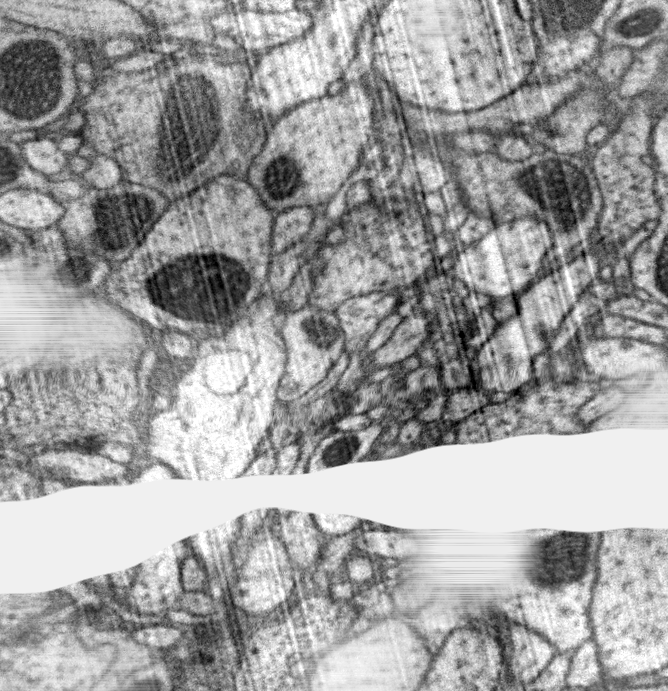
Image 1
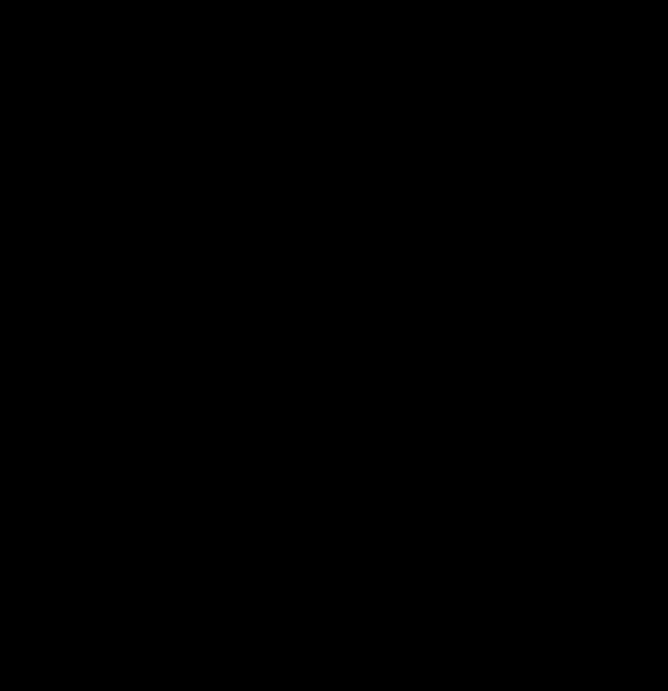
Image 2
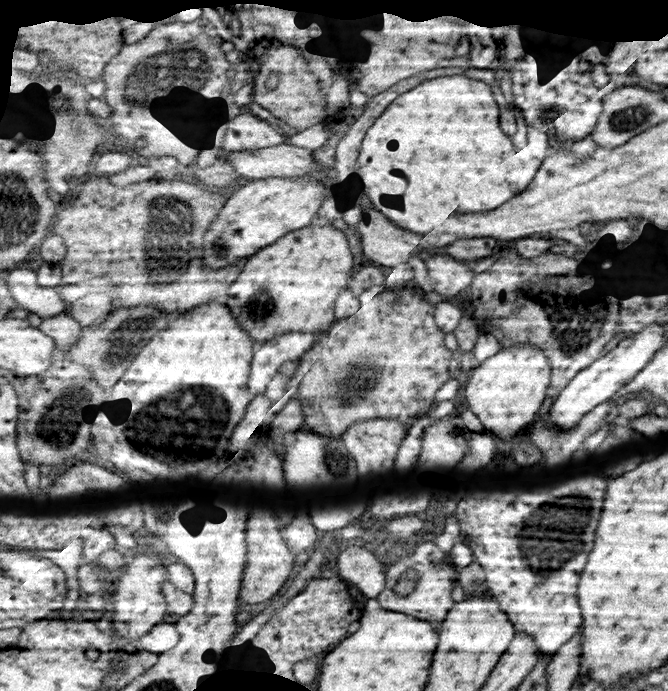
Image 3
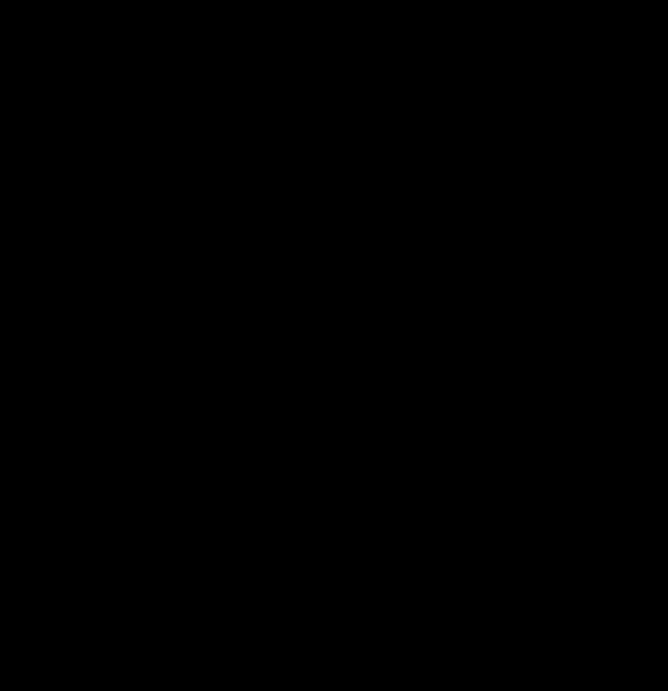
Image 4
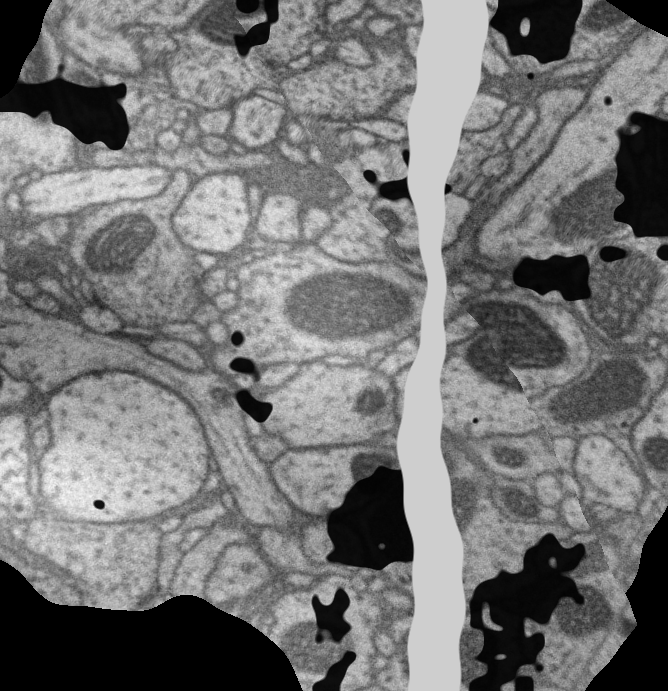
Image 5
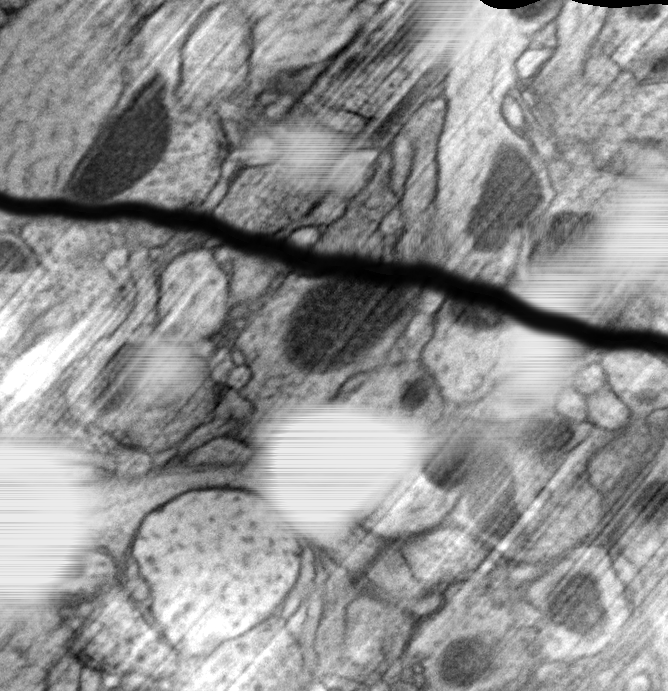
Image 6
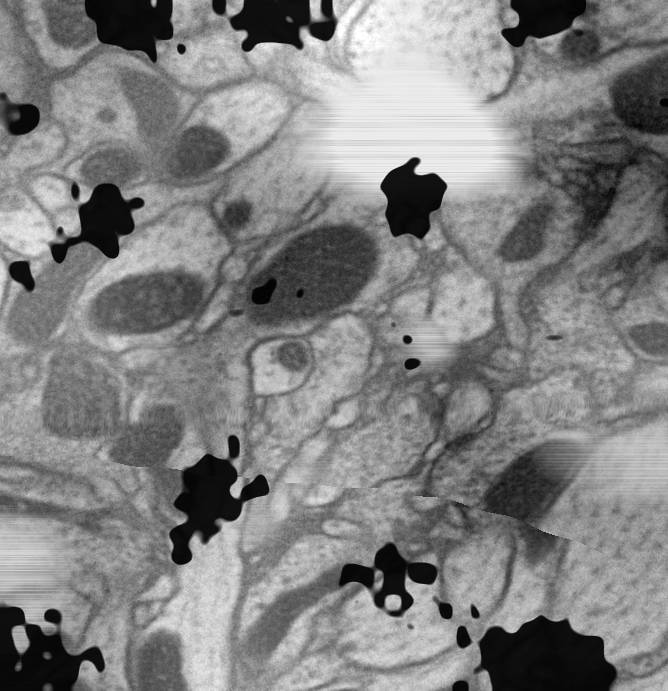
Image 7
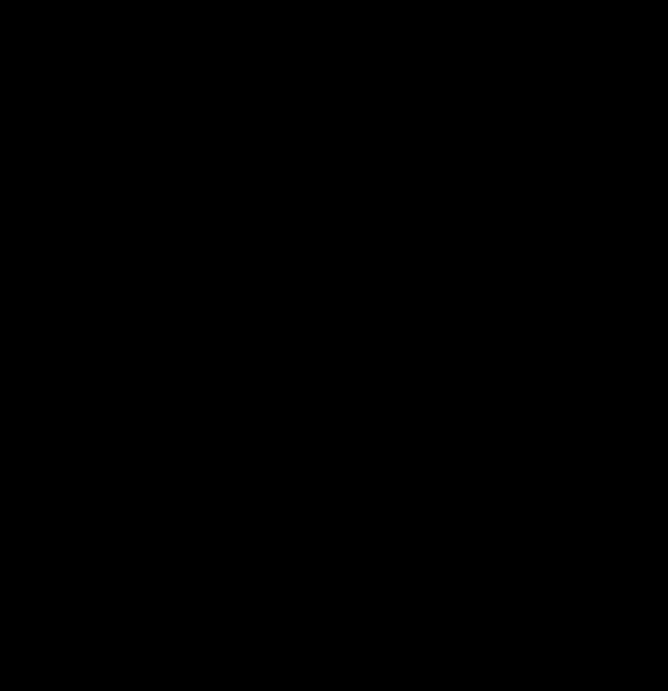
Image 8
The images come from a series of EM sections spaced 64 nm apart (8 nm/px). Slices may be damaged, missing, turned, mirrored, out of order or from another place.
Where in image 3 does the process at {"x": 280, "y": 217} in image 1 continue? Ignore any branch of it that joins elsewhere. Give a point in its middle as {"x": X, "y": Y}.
{"x": 267, "y": 361}

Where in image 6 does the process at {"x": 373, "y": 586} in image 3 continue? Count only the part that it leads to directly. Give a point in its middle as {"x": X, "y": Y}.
{"x": 345, "y": 122}

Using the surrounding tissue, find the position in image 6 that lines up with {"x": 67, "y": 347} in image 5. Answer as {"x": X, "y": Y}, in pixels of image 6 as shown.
{"x": 121, "y": 499}

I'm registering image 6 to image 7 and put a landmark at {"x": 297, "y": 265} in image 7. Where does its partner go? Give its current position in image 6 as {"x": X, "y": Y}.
{"x": 359, "y": 329}

